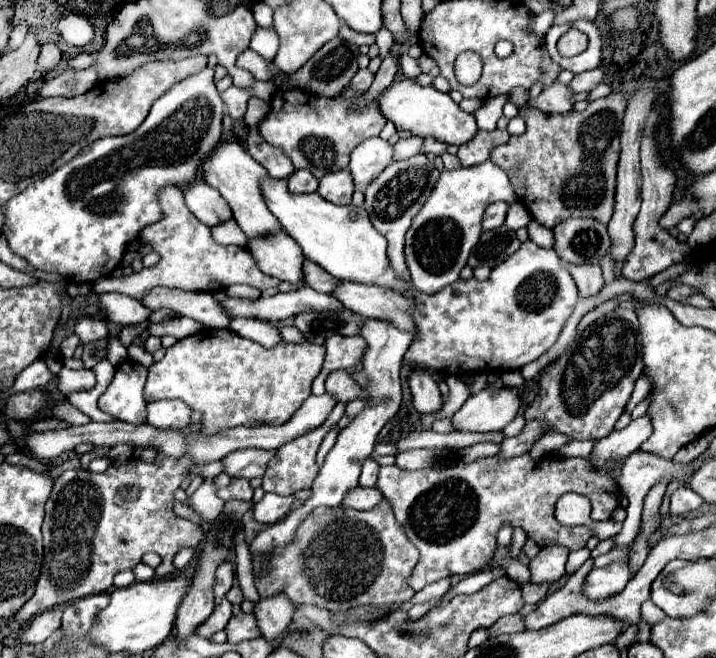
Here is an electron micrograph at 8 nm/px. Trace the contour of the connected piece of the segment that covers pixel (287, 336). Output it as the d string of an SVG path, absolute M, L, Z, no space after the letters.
M280 327L278 333L280 333L280 337L282 337L284 341L292 341L292 343L300 343L300 341L304 341L302 333L300 333L296 327Z

